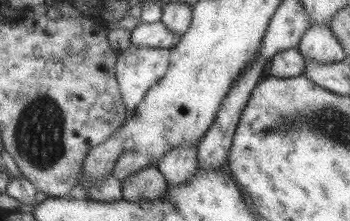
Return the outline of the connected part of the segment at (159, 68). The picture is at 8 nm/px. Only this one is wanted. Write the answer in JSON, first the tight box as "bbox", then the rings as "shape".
{"bbox":[115,44,170,111],"shape":[[[130,44],[118,54],[115,70],[124,106],[132,111],[144,95],[166,75],[170,65],[170,49]]]}

